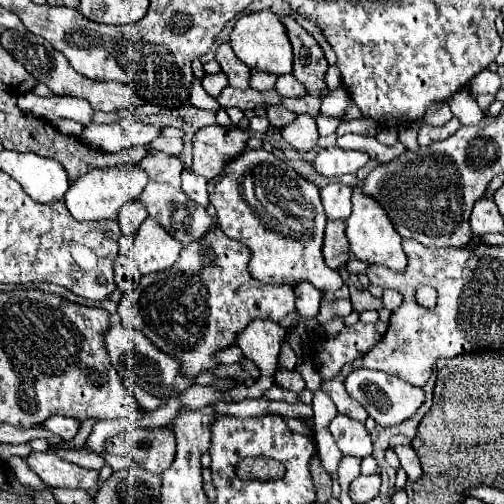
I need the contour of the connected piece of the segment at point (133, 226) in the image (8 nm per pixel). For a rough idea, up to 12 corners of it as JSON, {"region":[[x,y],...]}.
{"region":[[142,202],[120,210],[124,236],[134,236],[148,218]]}

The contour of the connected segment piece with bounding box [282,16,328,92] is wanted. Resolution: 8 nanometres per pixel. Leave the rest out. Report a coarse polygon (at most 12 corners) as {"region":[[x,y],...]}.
{"region":[[292,16],[282,24],[294,50],[294,78],[324,92],[328,62]]}

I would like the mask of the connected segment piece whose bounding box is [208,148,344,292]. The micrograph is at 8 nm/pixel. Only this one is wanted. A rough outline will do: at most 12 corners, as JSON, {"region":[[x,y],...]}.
{"region":[[272,152],[208,182],[266,284],[338,292],[320,192]]}

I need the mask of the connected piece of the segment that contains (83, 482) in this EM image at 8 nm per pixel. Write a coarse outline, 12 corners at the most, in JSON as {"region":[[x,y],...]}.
{"region":[[52,452],[30,454],[28,466],[52,488],[94,490],[98,470]]}

